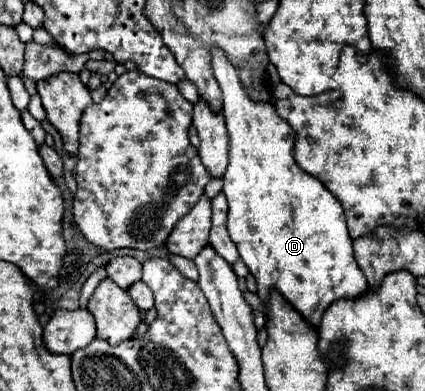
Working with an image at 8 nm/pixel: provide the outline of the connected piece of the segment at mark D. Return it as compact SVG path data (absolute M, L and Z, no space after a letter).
M212 47L212 69L214 77L220 83L224 95L224 117L228 129L228 169L224 173L224 193L228 197L228 233L236 243L240 259L248 265L250 273L256 277L258 295L266 299L270 289L278 289L292 305L298 309L314 327L320 325L322 313L330 303L340 297L358 297L364 293L368 283L364 281L364 273L354 261L352 239L346 229L346 217L342 213L342 205L336 201L324 185L304 173L292 157L292 145L296 143L296 133L292 133L292 125L284 121L270 101L252 101L236 73L236 67L220 53L220 49Z

